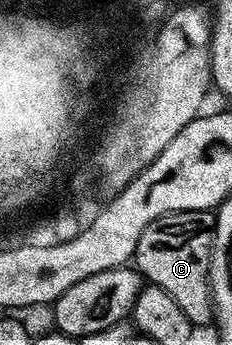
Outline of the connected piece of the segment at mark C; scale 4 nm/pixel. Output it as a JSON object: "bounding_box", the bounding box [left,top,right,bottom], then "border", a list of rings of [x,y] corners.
{"bounding_box":[134,212,215,325],"border":[[[170,212],[154,220],[141,234],[135,247],[134,267],[147,284],[155,284],[191,319],[192,325],[210,325],[213,320],[211,303],[211,248],[215,245],[215,217],[211,212]]]}

